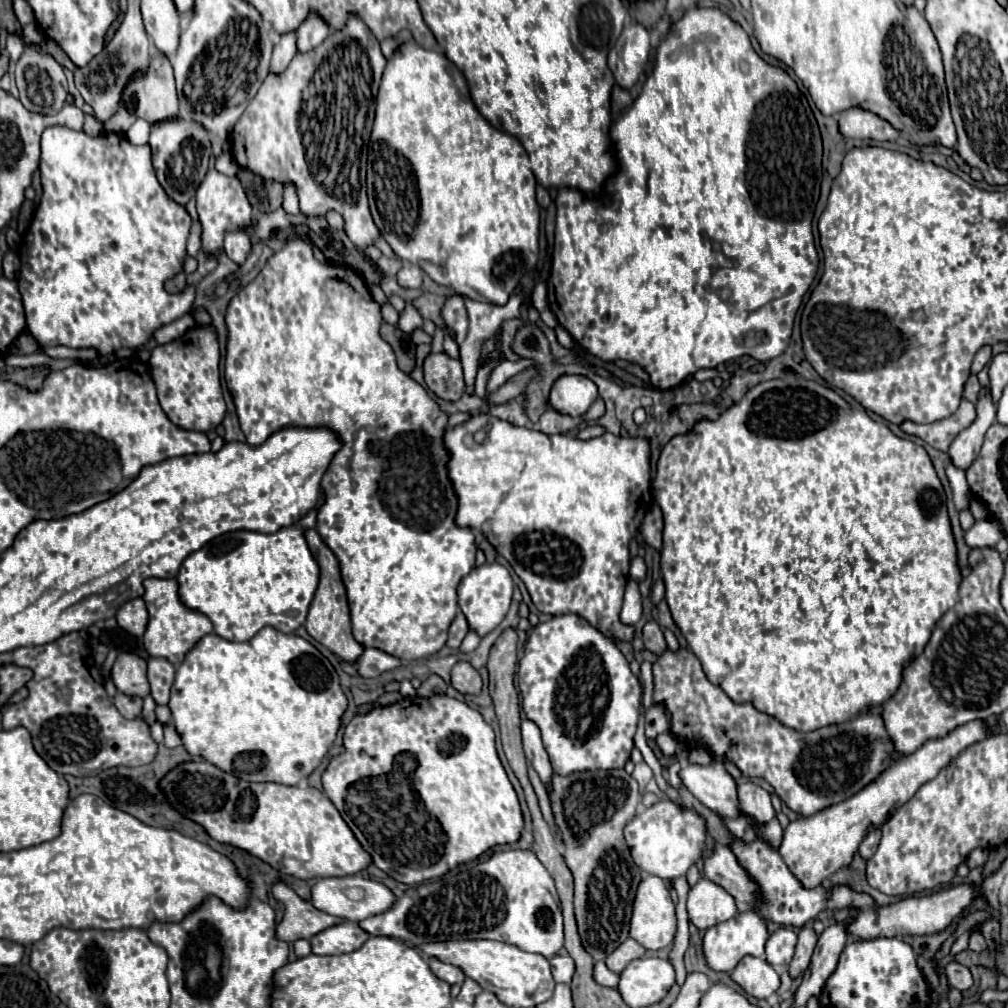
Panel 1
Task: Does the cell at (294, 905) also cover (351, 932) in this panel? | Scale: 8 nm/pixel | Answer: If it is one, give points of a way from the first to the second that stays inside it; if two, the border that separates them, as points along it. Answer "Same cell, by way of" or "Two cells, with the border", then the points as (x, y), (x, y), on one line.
Two cells, with the border (310, 940), (317, 933), (342, 923), (342, 920)

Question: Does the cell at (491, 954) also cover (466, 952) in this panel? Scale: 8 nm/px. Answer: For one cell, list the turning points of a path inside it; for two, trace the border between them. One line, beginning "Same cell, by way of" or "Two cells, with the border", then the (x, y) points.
Same cell, by way of (478, 957)

